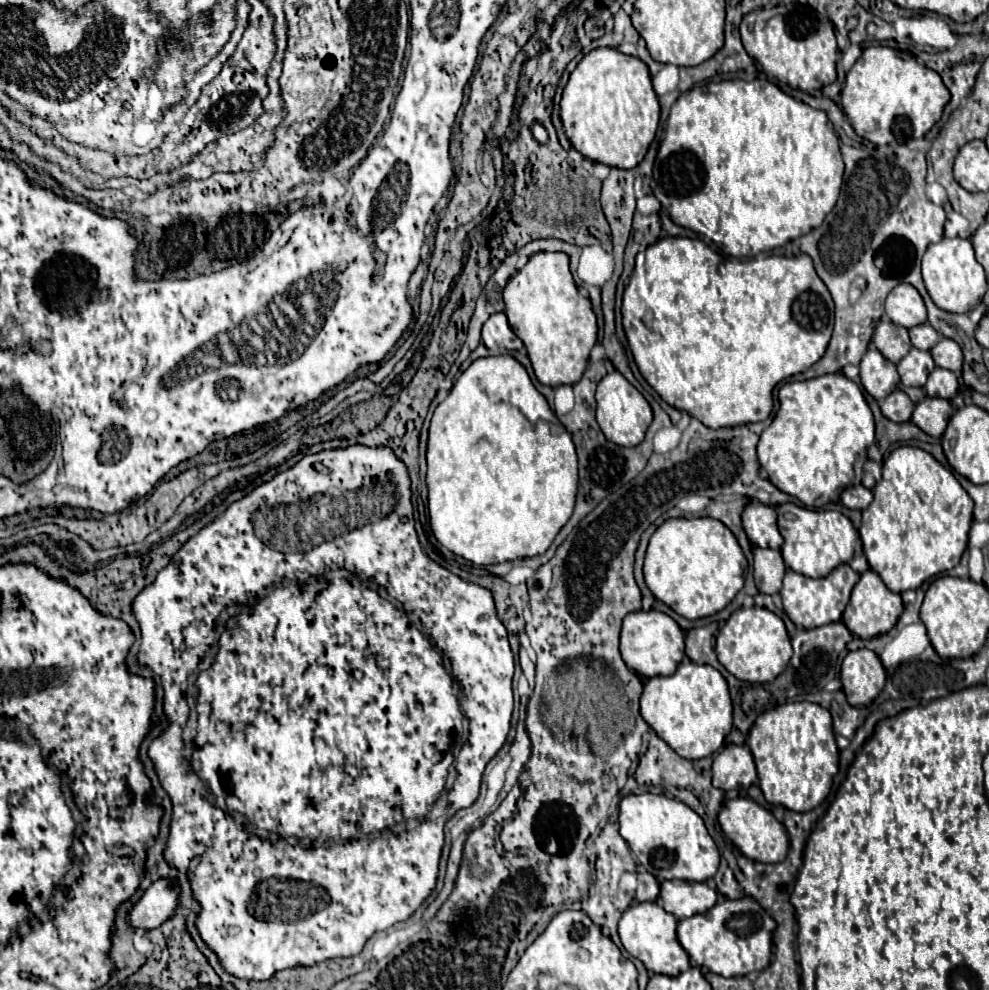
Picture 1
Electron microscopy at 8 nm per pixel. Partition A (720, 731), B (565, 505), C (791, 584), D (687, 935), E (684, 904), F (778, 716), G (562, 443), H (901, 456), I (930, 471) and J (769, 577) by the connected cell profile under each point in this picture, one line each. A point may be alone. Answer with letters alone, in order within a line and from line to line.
A
B G
C
D
E
F
H I
J

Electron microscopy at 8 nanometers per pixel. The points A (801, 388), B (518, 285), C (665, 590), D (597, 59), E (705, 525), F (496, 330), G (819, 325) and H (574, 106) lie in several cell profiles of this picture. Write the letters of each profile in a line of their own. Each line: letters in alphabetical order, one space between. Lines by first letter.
A
B
C E
D H
F
G

